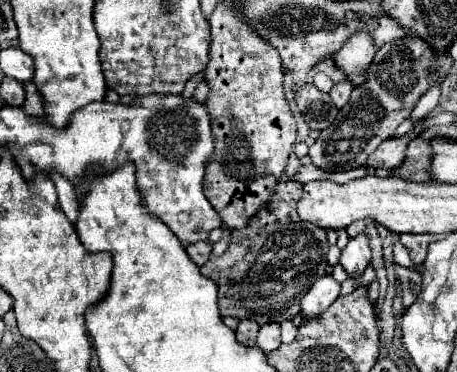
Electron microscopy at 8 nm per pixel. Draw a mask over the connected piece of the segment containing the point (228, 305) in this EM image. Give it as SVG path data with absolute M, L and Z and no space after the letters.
M293 180L279 182L275 196L249 226L245 230L231 230L229 248L201 266L203 274L219 288L219 310L223 316L253 318L259 326L291 320L299 312L301 298L309 292L309 286L327 272L329 230L301 222L297 214L301 188Z

